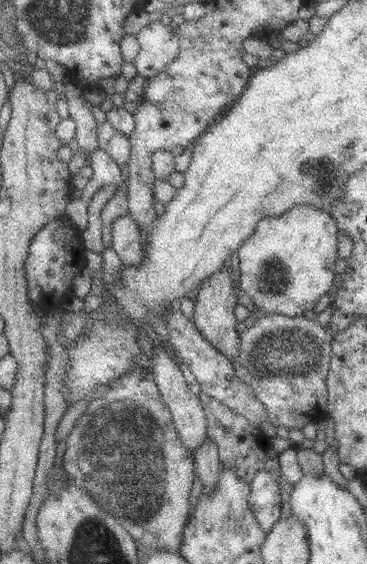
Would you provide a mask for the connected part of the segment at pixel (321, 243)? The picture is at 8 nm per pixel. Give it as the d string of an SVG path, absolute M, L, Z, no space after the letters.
M299 205L277 217L263 219L253 235L238 249L241 272L237 285L239 291L247 293L254 307L258 307L262 314L279 313L297 317L315 309L319 299L334 287L339 231L334 217L328 211L312 205Z

